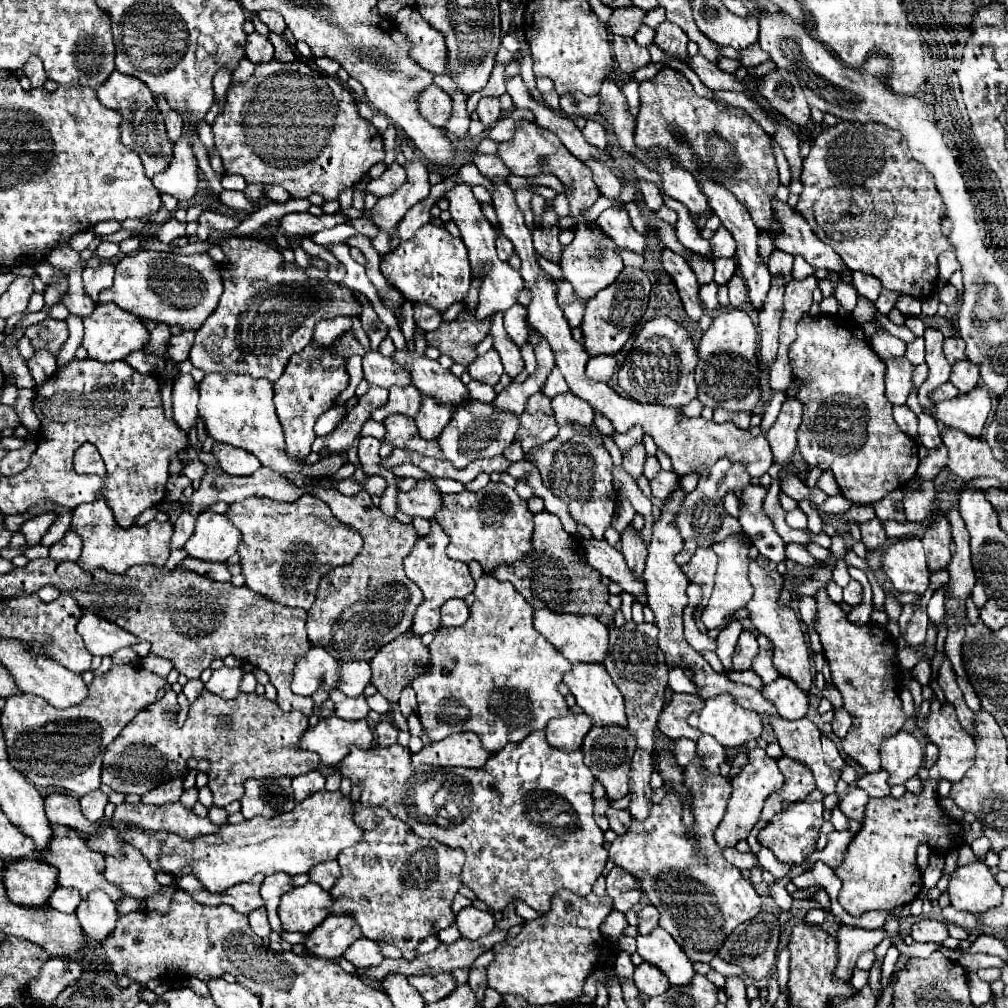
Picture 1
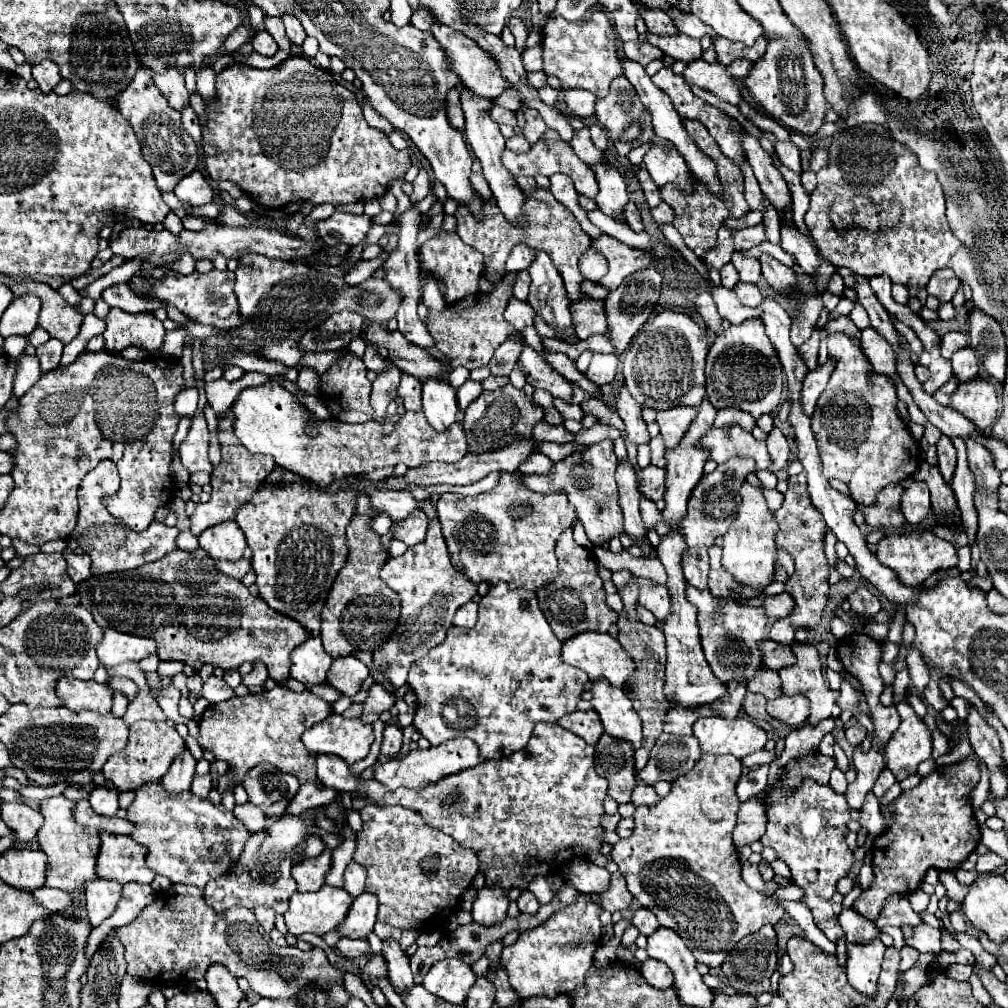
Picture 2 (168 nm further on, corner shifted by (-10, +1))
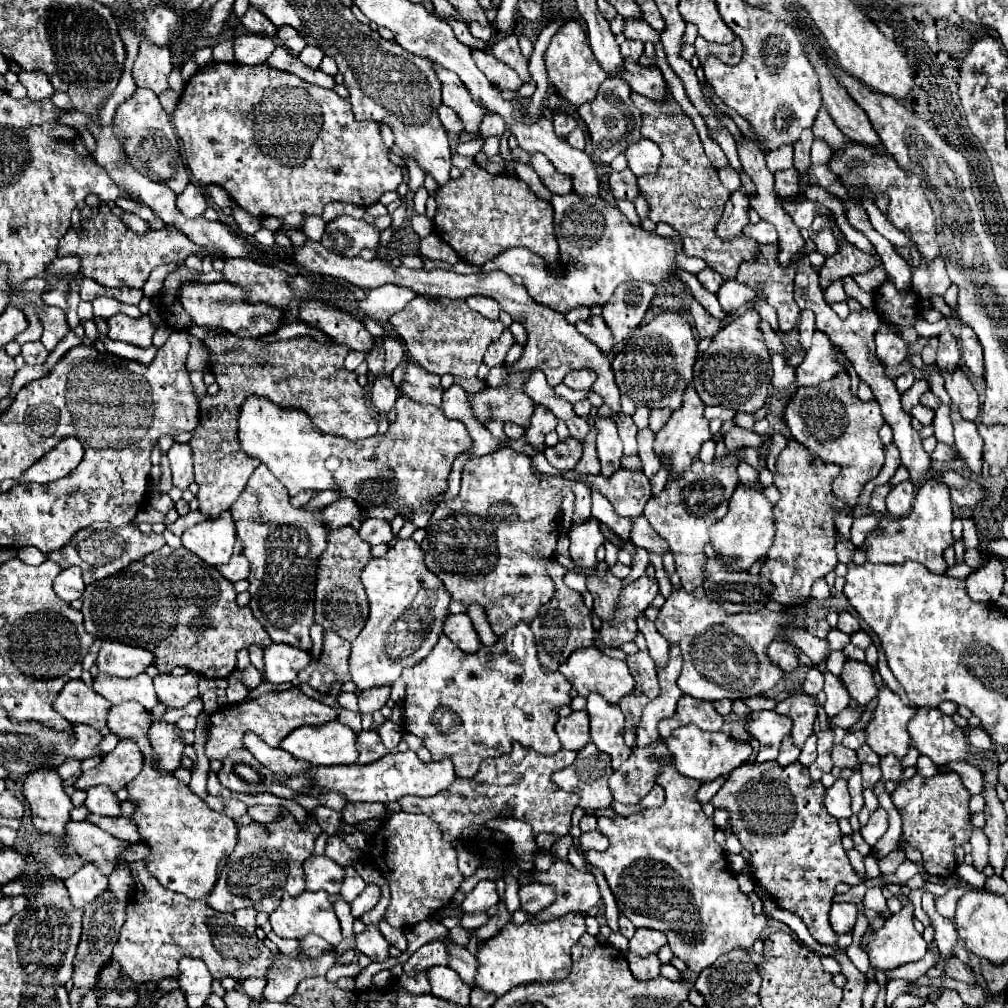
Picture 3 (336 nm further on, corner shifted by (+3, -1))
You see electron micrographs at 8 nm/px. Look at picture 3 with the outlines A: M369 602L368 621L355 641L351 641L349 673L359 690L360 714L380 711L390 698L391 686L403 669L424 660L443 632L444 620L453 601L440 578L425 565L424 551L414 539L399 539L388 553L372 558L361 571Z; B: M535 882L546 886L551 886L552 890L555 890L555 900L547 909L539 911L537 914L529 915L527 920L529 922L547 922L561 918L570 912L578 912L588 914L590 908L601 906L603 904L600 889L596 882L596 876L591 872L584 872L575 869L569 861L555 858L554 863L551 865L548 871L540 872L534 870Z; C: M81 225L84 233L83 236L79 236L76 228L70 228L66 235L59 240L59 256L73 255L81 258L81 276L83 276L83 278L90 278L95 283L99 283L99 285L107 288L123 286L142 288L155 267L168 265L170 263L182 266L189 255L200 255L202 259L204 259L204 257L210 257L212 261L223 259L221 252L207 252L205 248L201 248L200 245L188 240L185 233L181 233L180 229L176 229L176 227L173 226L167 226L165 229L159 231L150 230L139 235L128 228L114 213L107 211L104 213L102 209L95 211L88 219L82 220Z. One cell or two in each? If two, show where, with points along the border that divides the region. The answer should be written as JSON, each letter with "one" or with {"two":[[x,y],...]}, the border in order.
{"A":{"two":[[390,686],[385,684],[379,687],[366,688],[359,692]]},"B":"one","C":"one"}

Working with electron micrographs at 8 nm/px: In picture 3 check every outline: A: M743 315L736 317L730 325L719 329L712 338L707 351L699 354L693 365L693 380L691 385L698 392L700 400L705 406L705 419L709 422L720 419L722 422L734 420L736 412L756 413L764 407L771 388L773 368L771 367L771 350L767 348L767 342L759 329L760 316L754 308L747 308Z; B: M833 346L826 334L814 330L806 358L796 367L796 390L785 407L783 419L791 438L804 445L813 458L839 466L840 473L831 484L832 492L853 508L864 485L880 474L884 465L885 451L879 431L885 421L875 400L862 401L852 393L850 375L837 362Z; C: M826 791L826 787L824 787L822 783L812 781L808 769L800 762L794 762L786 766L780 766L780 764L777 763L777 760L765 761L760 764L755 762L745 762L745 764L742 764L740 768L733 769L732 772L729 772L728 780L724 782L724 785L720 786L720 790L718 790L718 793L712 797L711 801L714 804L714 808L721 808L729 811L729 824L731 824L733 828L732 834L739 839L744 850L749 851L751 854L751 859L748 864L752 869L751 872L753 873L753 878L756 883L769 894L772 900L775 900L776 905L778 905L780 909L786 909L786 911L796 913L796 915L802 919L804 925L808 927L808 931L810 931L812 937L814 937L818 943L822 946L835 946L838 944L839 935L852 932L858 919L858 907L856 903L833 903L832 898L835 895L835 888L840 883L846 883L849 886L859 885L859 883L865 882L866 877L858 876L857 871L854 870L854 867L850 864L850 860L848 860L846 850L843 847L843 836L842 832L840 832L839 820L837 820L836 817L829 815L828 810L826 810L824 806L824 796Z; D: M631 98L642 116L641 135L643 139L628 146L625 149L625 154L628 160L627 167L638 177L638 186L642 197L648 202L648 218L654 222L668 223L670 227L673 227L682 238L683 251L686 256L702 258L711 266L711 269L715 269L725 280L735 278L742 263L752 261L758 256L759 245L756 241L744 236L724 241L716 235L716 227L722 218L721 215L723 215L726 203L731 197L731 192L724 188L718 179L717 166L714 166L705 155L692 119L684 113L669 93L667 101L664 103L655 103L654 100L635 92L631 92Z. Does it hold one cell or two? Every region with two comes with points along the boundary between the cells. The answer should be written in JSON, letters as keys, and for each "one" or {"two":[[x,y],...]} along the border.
{"A":{"two":[[705,406],[723,405],[735,412]]},"B":{"two":[[845,370],[838,372],[828,380],[796,389]]},"C":{"two":[[833,903],[829,908],[828,922],[838,935]]},"D":{"two":[[643,138],[650,139],[660,149],[661,157],[654,173],[638,177]]}}

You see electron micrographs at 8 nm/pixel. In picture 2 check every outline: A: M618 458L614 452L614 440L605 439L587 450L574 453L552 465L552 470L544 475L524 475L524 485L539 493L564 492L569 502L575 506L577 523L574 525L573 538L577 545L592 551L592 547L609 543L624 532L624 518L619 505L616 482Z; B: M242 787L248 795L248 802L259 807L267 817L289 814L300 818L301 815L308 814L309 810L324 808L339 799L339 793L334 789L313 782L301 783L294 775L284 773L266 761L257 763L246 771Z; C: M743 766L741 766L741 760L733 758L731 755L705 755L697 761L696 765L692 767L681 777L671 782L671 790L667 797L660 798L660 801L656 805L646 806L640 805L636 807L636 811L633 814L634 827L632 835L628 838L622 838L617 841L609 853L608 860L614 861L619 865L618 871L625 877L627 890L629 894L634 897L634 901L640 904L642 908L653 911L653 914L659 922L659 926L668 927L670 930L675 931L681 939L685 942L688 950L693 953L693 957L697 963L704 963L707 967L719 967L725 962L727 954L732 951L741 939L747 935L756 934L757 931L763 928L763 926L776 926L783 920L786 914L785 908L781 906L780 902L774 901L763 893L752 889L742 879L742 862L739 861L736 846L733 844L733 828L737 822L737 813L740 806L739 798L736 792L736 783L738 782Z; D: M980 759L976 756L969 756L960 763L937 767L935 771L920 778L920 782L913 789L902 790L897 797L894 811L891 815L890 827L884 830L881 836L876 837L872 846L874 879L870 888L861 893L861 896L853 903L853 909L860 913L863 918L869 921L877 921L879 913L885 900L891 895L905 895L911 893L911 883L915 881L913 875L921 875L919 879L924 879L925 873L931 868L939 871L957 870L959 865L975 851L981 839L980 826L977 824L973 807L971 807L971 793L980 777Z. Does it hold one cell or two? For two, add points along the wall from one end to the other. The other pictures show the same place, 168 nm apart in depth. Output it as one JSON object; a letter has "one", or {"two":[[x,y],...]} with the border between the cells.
{"A":{"two":[[578,518],[586,538],[593,545]]},"B":{"two":[[301,783],[285,808],[286,813]]},"C":"one","D":"one"}

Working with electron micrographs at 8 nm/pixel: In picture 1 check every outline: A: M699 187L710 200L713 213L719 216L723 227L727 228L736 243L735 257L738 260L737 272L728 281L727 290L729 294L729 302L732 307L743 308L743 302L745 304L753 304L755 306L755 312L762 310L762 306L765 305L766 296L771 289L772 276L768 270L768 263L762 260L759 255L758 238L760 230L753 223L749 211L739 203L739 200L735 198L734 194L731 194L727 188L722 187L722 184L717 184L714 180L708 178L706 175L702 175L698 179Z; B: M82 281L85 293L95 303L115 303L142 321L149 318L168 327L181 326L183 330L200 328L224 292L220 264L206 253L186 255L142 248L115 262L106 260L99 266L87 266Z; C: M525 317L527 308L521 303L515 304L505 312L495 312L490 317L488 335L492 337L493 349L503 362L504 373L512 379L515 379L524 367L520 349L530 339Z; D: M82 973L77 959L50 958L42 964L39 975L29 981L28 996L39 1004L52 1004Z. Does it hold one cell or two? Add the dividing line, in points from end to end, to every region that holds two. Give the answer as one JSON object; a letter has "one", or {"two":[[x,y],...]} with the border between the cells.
{"A":{"two":[[738,271],[746,285],[748,301]]},"B":{"two":[[115,262],[111,284],[97,295],[98,302]]},"C":{"two":[[504,312],[504,330],[519,349]]},"D":"one"}

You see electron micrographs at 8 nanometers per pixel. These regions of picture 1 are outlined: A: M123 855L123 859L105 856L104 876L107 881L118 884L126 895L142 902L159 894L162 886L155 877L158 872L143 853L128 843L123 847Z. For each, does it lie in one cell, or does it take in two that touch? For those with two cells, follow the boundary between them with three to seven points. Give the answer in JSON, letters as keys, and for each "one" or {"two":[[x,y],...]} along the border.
{"A":"one"}

